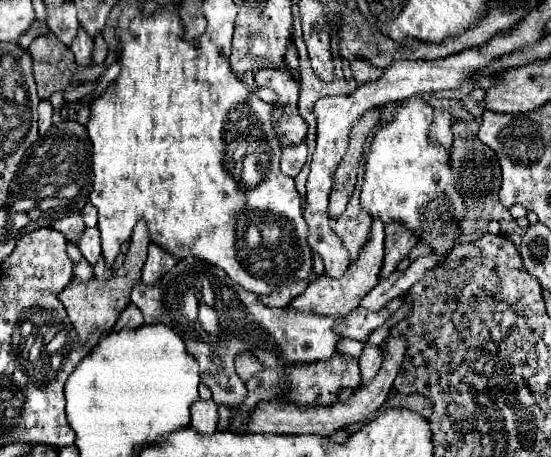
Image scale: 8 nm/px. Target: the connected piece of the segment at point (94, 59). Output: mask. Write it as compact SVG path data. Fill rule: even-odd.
M97 35L95 37L95 45L93 45L93 53L91 53L91 63L93 65L101 65L105 61L105 57L107 57L107 45L105 45L103 37Z

